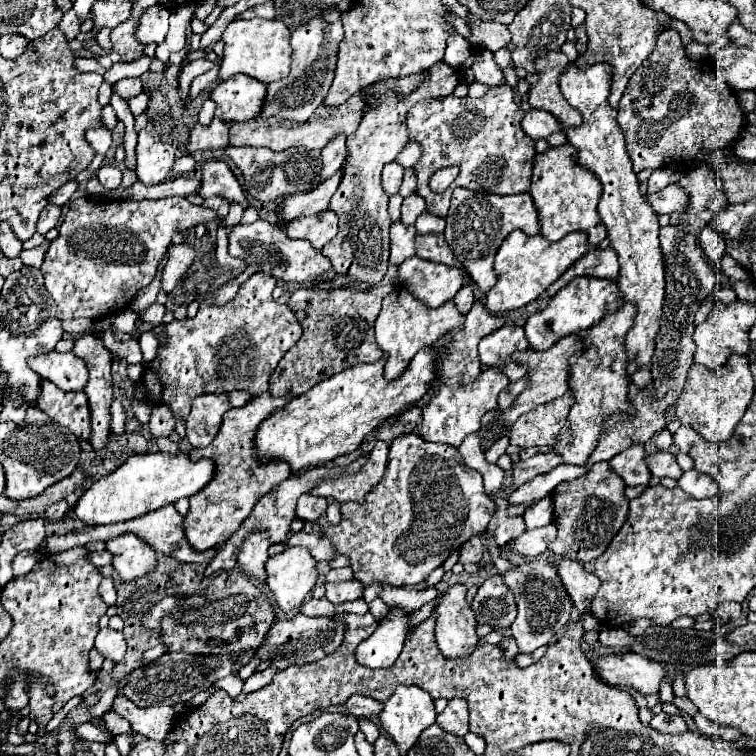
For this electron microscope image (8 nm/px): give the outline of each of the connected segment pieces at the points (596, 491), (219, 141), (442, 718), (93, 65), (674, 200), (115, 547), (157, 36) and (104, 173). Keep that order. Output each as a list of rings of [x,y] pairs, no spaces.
[[[608,462],[594,464],[576,480],[560,482],[552,492],[558,538],[550,544],[550,550],[558,556],[574,556],[580,562],[598,558],[628,518],[628,498],[624,488],[624,480],[608,466]]]
[[[214,118],[210,126],[196,124],[188,138],[188,150],[222,150],[228,146],[228,126],[226,122]]]
[[[462,698],[450,700],[446,710],[436,716],[436,724],[444,732],[464,736],[468,732],[468,706],[466,706],[466,700],[462,700]]]
[[[76,57],[74,60],[74,66],[82,72],[95,72],[101,75],[106,72],[106,69],[104,69],[100,64],[98,64],[95,59]]]
[[[668,184],[660,192],[646,196],[646,200],[656,214],[670,214],[686,208],[686,196],[682,196],[682,190],[676,184]]]
[[[118,536],[108,540],[106,550],[114,554],[112,566],[116,568],[122,582],[148,576],[158,566],[156,552],[144,540],[138,540],[138,536]]]
[[[164,6],[146,8],[136,26],[136,38],[144,38],[144,42],[164,42],[168,32],[168,10]]]
[[[102,166],[98,170],[98,180],[106,190],[116,190],[122,180],[122,172],[116,166]]]

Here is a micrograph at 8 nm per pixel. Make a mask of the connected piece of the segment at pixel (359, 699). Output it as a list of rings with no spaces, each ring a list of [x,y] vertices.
[[[350,696],[346,702],[348,714],[356,718],[376,718],[378,716],[378,700],[368,696]]]

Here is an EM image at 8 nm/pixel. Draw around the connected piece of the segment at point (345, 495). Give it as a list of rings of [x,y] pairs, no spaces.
[[[376,442],[374,450],[370,452],[368,462],[354,474],[344,476],[342,480],[334,480],[334,484],[320,484],[310,492],[312,496],[324,496],[334,502],[364,502],[366,494],[378,484],[384,474],[388,462],[388,444]]]

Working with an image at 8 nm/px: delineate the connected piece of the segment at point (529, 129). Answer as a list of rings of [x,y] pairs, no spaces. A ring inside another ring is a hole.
[[[528,110],[526,116],[522,118],[522,130],[532,138],[532,140],[540,140],[540,138],[550,138],[556,132],[562,132],[564,126],[560,120],[556,120],[550,112],[546,110]]]

